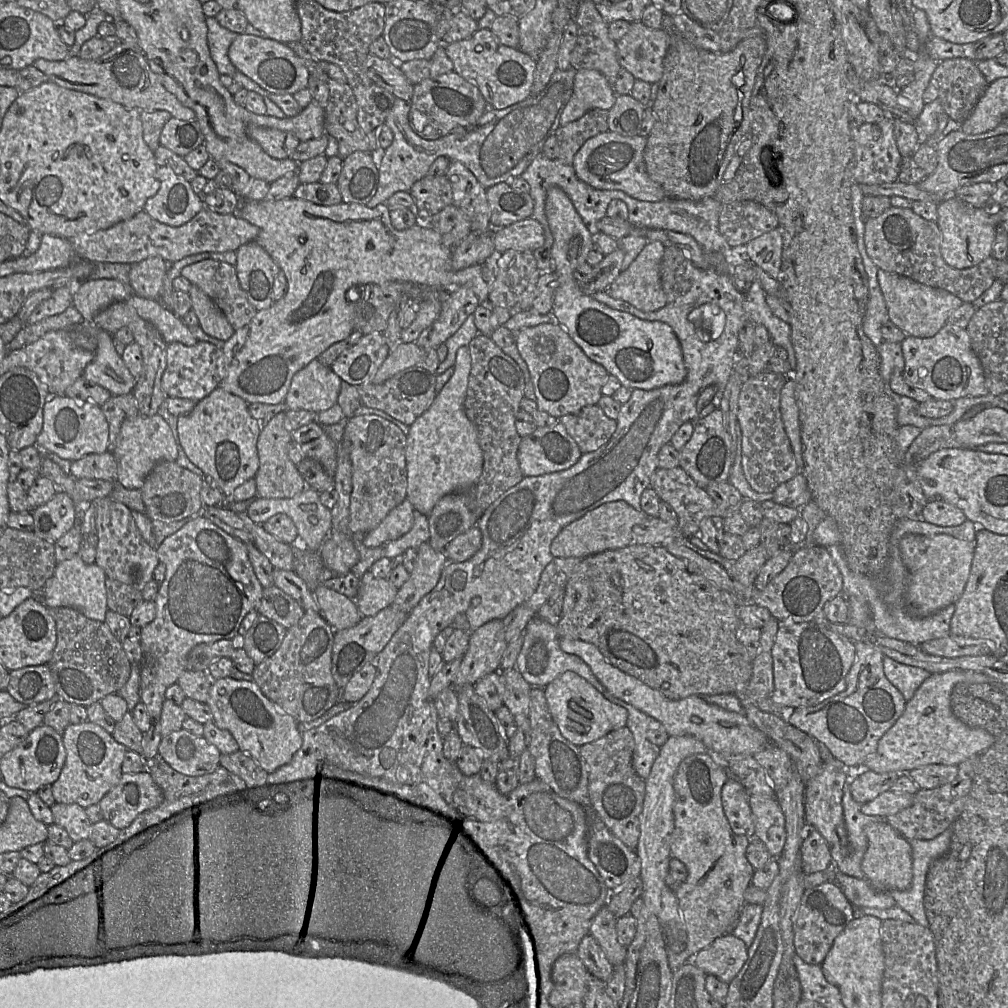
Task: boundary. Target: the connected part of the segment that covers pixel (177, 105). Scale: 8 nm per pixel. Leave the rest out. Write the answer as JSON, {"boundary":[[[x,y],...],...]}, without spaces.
{"boundary":[[[125,42],[112,47],[109,52],[96,59],[82,59],[79,56],[59,61],[37,59],[32,65],[46,75],[48,81],[61,87],[111,100],[139,111],[165,110],[177,119],[196,120],[195,112],[183,105],[162,85],[157,75],[150,69],[143,53],[137,47],[131,47]]]}

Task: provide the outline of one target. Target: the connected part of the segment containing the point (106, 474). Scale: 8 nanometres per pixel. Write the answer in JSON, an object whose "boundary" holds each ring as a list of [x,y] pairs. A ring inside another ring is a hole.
{"boundary":[[[113,452],[88,454],[71,462],[70,474],[75,479],[117,481],[117,463]]]}

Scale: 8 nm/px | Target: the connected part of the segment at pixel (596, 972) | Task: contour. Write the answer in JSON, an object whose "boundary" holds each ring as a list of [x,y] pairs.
{"boundary":[[[591,934],[583,937],[576,955],[595,978],[604,983],[611,978],[614,966],[608,961],[603,949]]]}

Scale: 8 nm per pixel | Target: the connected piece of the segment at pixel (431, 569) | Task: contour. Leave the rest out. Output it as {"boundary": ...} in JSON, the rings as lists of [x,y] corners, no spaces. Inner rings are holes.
{"boundary":[[[428,541],[417,548],[417,558],[413,571],[406,582],[398,588],[393,604],[410,612],[418,602],[438,583],[448,561],[443,551],[432,548]]]}

